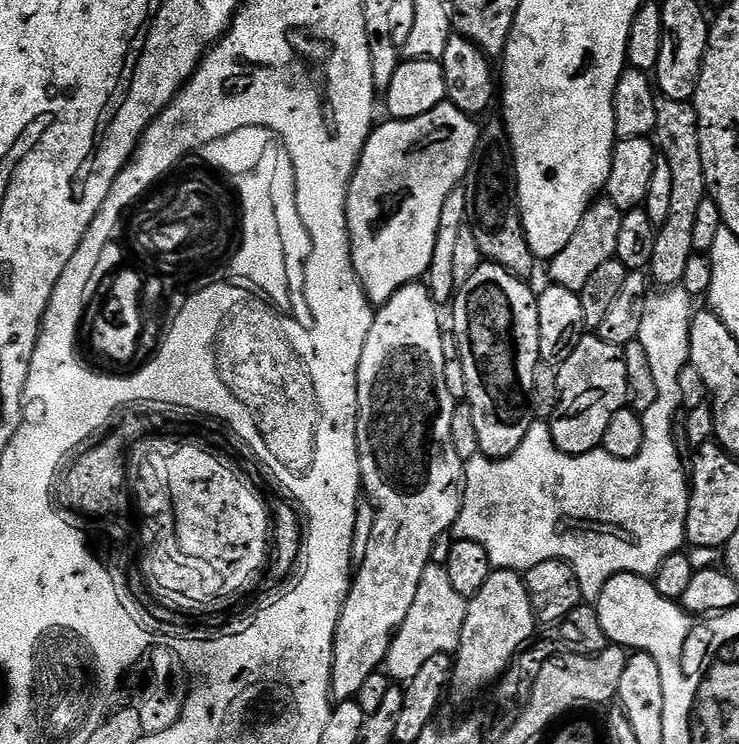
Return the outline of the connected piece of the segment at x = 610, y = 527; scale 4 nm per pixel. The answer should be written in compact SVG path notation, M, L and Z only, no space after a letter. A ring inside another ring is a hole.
M676 384L659 385L656 401L650 409L641 413L644 428L642 450L638 455L629 460L619 460L603 450L587 452L581 456L571 456L563 452L561 448L557 448L556 443L552 441L552 429L547 423L540 424L541 422L533 422L526 434L526 438L509 456L493 458L481 454L465 463L465 483L462 489L464 498L454 525L455 539L474 541L482 545L490 558L493 569L504 569L523 574L529 572L534 566L538 566L538 562L565 560L571 568L575 568L579 572L582 596L588 602L595 602L602 594L604 583L623 572L633 572L634 575L645 578L655 577L656 571L662 566L662 562L666 562L666 558L670 558L670 554L681 551L686 544L686 520L688 518L690 480L686 475L685 465L684 468L680 465L683 464L682 458L676 452L676 418L674 418L674 414L679 408L680 403Z

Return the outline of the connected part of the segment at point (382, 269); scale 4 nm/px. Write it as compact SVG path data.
M419 57L403 61L392 78L386 100L388 112L396 120L389 124L377 123L373 127L352 181L347 184L347 204L342 209L347 220L348 241L352 244L352 265L364 293L376 306L385 304L398 290L402 290L402 286L415 284L427 277L428 267L434 258L442 206L446 206L450 193L457 191L459 184L456 183L469 175L472 156L480 143L477 121L458 106L445 102L445 76L437 60Z

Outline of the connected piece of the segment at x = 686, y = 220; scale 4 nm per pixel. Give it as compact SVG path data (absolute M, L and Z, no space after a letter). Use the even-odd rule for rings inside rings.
M665 100L657 103L658 122L654 133L659 155L670 162L672 197L670 198L670 218L659 225L660 232L650 244L650 276L660 286L680 284L682 274L686 274L686 262L690 262L694 246L694 218L698 215L699 204L706 199L708 187L702 170L702 150L700 149L700 131L698 114L695 107L687 100ZM656 240L656 241L655 241ZM656 279L656 280L655 280Z

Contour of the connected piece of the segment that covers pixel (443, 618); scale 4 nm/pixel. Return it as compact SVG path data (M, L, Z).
M443 563L428 564L422 574L422 582L418 582L418 594L414 594L414 606L410 606L410 614L406 614L402 626L392 637L386 661L387 675L393 681L407 682L415 678L418 670L422 670L430 658L455 653L462 638L468 603L465 596L454 590L448 569Z

